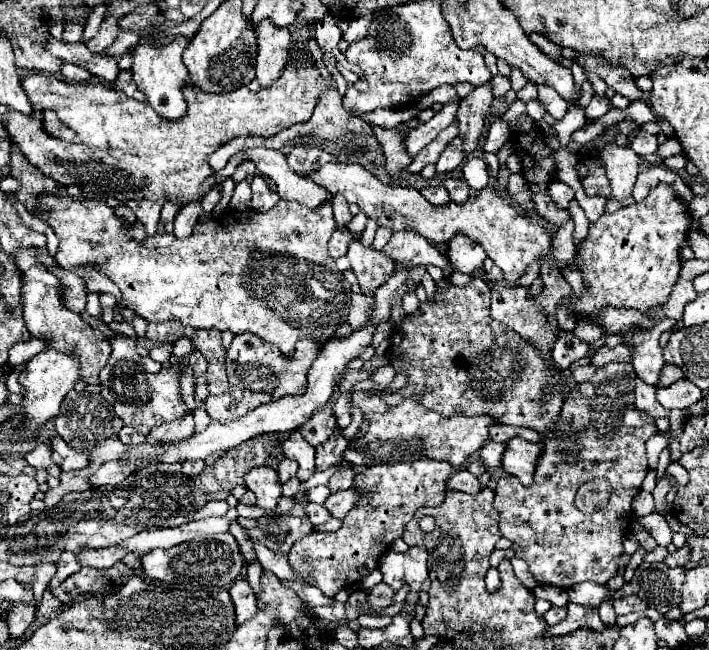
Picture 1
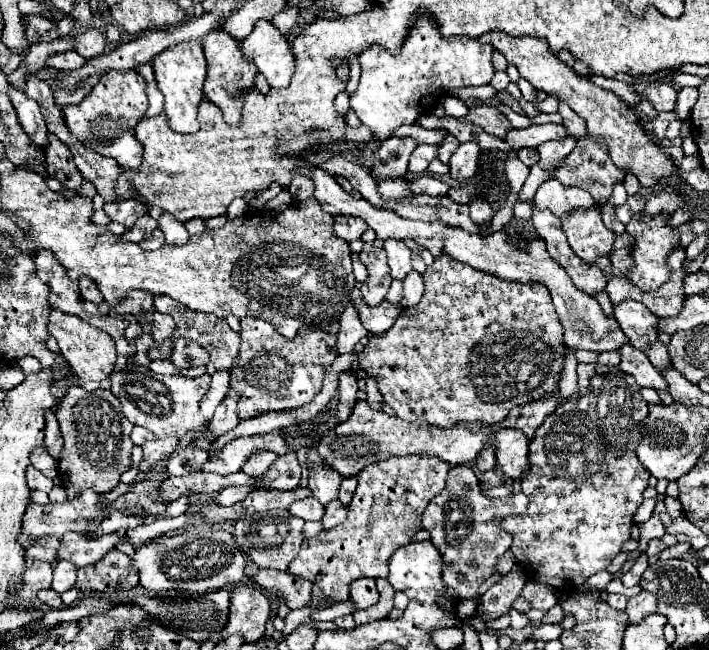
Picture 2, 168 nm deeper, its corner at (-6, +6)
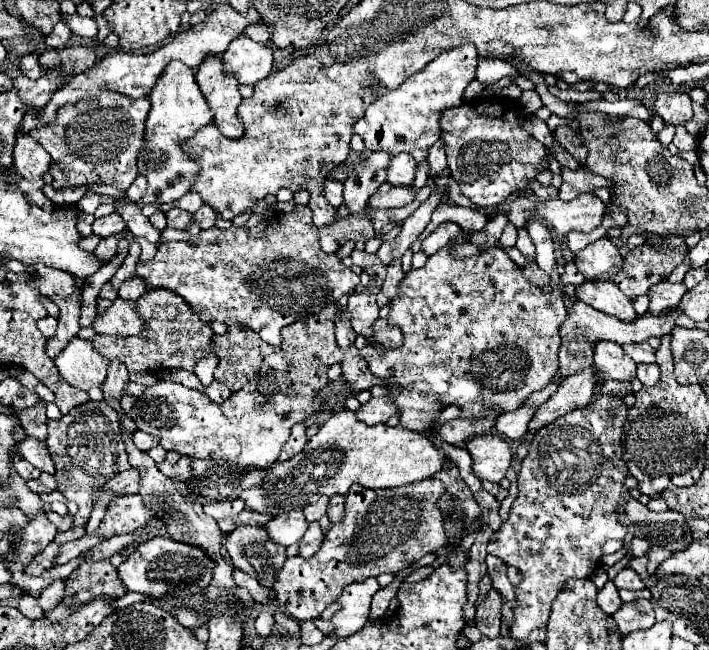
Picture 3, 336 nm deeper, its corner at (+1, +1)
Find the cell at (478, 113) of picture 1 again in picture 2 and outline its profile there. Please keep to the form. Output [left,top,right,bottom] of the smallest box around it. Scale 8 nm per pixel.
[449,140,481,182]

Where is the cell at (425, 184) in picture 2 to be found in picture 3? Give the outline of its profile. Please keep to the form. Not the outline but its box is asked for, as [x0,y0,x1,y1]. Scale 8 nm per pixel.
[368,183,416,209]

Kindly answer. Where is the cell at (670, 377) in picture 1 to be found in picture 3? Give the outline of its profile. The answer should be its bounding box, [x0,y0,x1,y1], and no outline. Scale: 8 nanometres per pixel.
[624,343,654,363]

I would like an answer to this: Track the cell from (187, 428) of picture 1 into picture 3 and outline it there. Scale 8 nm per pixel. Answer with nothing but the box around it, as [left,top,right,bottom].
[94,467,140,499]

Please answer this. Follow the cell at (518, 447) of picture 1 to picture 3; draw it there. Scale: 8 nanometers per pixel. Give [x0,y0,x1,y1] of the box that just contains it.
[466,433,512,483]

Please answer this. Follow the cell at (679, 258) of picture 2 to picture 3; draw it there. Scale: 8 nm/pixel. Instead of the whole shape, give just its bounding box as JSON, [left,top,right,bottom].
[600,235,688,299]

